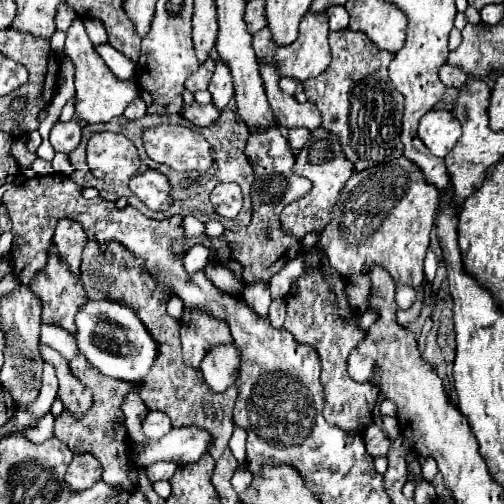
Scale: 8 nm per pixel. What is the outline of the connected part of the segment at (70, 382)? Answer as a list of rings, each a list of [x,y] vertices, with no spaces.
[[[40,346],[40,354],[44,358],[44,362],[50,362],[56,366],[56,374],[60,380],[60,390],[58,390],[58,398],[64,402],[64,408],[70,414],[84,414],[86,408],[92,404],[92,394],[88,392],[88,388],[84,388],[70,372],[68,362],[62,358],[60,352],[56,352],[50,346]]]

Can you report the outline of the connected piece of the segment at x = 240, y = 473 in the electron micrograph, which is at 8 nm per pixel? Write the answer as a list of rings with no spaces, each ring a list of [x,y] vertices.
[[[238,468],[232,476],[232,486],[238,494],[246,492],[250,488],[250,482],[252,482],[252,474],[246,470],[246,468]]]

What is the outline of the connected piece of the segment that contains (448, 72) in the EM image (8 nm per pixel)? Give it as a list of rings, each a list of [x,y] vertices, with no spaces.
[[[444,64],[444,66],[440,68],[440,80],[442,80],[446,86],[456,86],[456,88],[460,88],[460,86],[462,86],[462,72],[460,72],[460,68],[456,68],[456,66]]]

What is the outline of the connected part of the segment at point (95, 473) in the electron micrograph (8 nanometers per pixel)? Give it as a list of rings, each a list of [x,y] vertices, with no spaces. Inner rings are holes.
[[[75,454],[68,472],[66,472],[66,484],[74,488],[74,492],[86,490],[92,484],[100,480],[100,463],[91,454]],[[86,462],[86,464],[84,464]]]

